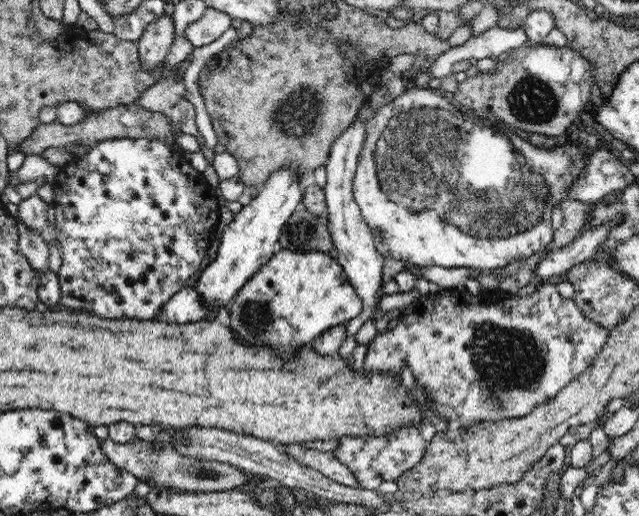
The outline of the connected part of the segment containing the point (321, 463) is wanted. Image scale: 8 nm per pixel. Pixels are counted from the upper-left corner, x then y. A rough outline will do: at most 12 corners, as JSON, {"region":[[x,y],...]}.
{"region":[[289,444],[287,450],[324,475],[359,488],[357,477],[331,452]]}

